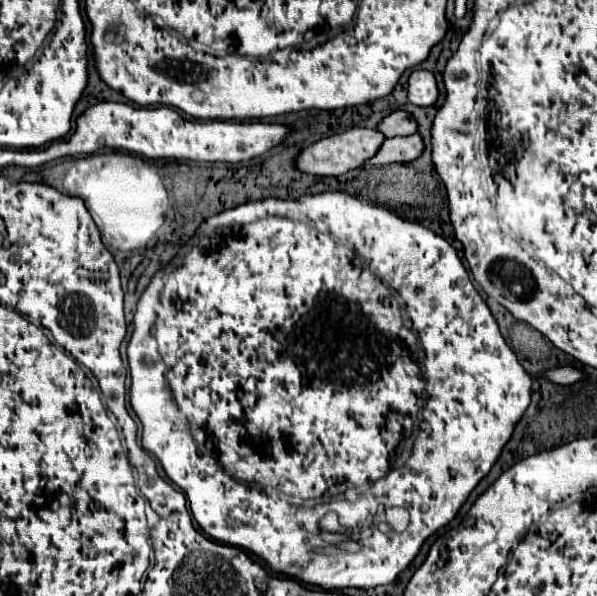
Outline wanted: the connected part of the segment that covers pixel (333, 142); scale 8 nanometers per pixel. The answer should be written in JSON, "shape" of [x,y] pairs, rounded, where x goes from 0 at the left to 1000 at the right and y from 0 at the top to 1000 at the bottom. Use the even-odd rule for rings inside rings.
{"shape":[[[583,216],[576,223],[566,227],[553,227],[546,233],[536,233],[516,247],[509,247],[503,253],[503,260],[496,263],[492,277],[499,287],[516,290],[516,294],[536,294],[536,297],[566,297],[573,290],[583,290],[596,280],[603,280],[613,267],[620,267],[623,260],[630,260],[633,247],[640,243],[643,230],[633,227],[633,220],[626,216]]]}

